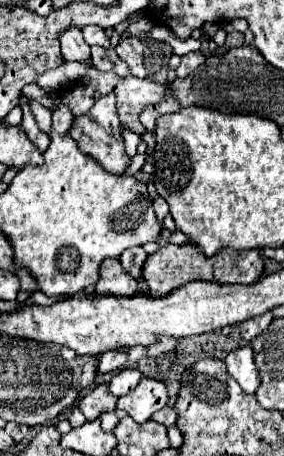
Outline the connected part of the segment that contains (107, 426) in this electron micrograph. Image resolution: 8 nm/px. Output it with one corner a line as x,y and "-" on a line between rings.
113,409
111,413
103,413
103,417
101,417
103,429
105,429
105,431
113,431
115,425
117,425
123,417
127,417
127,413
123,413
121,409

